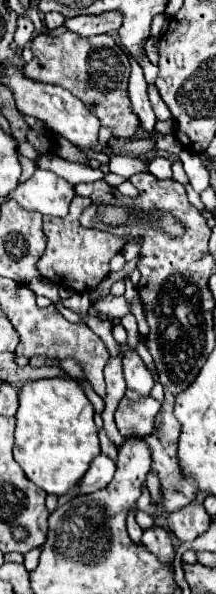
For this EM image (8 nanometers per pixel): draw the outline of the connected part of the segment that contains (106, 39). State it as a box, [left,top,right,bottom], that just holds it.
[24,35,140,139]

